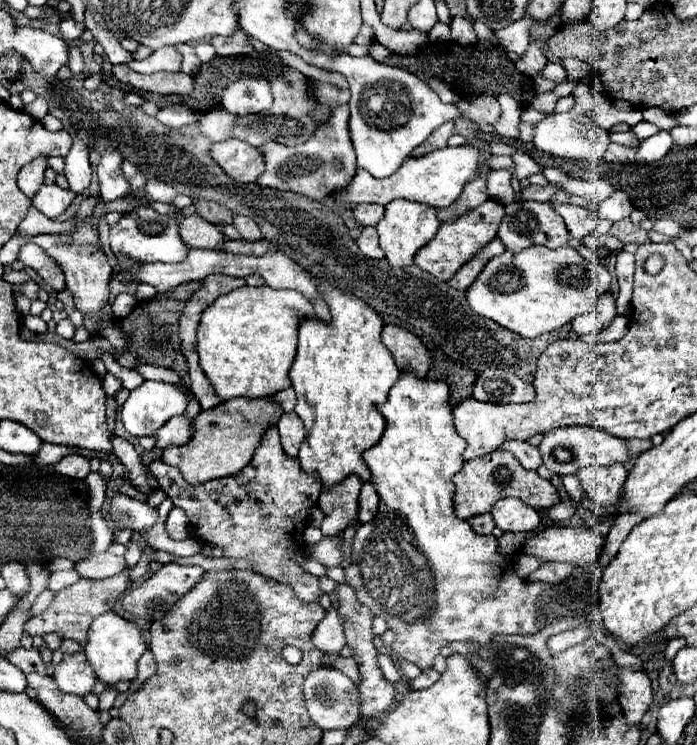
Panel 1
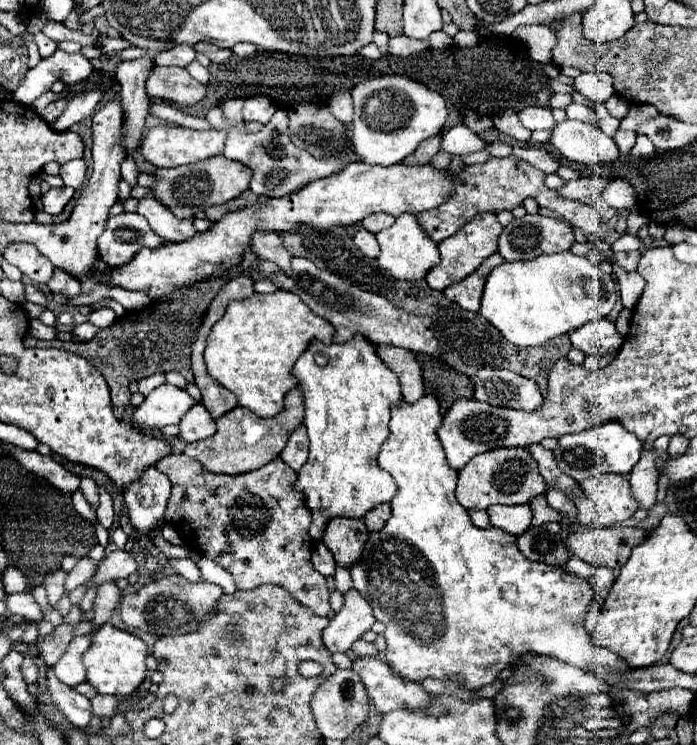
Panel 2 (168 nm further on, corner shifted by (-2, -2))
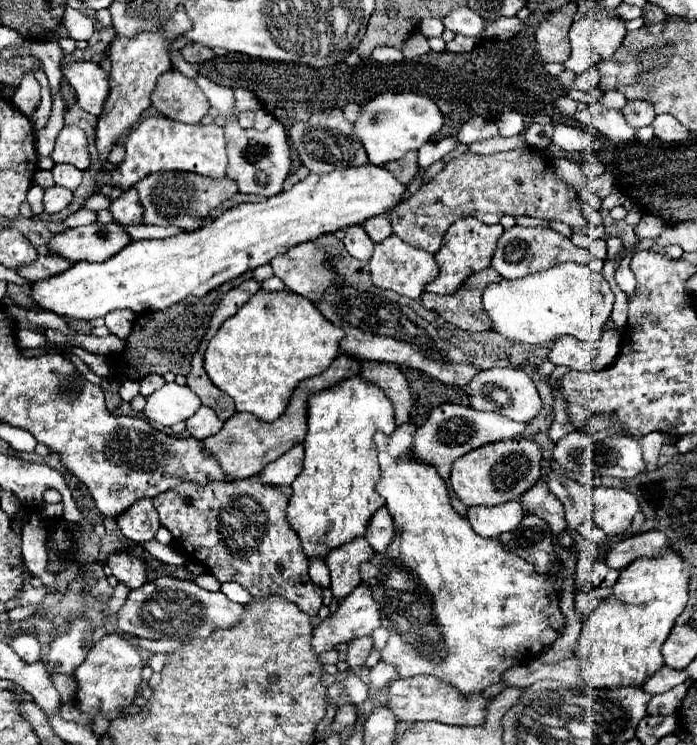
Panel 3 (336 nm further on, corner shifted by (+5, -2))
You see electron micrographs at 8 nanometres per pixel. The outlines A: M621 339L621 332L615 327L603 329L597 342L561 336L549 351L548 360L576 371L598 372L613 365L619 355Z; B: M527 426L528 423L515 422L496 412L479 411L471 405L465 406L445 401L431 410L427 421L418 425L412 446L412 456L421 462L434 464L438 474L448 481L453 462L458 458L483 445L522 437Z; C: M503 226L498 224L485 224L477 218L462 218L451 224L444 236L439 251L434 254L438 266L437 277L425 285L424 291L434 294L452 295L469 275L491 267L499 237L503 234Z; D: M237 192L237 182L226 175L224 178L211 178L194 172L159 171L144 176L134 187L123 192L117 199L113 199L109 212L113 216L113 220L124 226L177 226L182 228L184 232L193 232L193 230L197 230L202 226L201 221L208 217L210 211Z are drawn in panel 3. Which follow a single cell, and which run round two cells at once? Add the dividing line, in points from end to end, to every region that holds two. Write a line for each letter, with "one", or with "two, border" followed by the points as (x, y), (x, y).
A: one
B: one
C: one
D: two, border (134, 187), (142, 205), (144, 224)

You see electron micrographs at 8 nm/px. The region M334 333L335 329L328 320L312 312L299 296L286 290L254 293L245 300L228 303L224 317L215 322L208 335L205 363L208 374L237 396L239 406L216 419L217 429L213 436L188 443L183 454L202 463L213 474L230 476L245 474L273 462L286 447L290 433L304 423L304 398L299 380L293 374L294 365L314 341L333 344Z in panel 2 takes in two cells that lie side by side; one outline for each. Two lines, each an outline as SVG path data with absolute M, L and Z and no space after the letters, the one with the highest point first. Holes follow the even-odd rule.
M282 289L268 294L254 293L245 300L228 303L224 317L215 322L205 349L208 374L220 382L221 386L231 390L237 396L240 406L261 418L271 418L284 410L286 394L298 385L299 380L293 374L297 360L314 341L333 344L334 333L332 324L312 312L296 294Z
M296 385L286 394L284 410L277 416L261 418L248 408L239 405L216 419L217 429L213 436L188 443L183 454L202 463L213 474L236 476L266 466L282 453L290 439L290 433L303 426L305 416L303 403L301 386Z

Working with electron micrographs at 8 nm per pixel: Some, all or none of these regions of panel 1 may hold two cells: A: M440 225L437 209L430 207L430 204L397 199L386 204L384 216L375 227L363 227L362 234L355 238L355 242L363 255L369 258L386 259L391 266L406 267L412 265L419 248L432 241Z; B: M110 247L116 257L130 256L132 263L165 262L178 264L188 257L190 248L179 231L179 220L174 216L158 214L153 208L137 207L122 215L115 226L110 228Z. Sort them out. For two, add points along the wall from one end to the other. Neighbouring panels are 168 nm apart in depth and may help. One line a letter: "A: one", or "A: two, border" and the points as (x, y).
A: two, border (375, 226), (379, 247), (384, 253), (385, 258)
B: one

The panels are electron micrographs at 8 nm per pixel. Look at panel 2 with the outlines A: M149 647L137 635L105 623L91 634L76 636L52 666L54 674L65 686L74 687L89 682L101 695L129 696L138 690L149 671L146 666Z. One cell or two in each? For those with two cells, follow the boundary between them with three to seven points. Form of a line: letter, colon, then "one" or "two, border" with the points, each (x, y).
A: two, border (91, 634), (91, 643), (81, 658), (85, 669), (86, 681)

